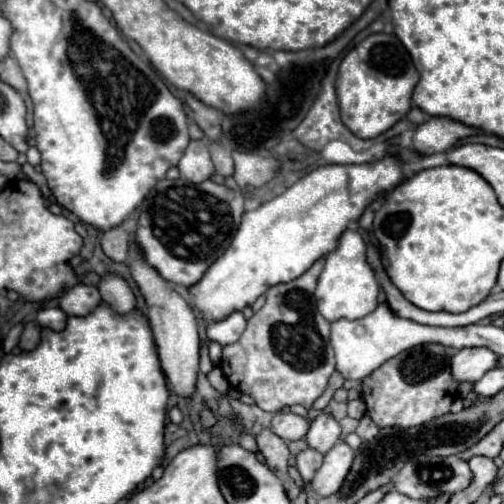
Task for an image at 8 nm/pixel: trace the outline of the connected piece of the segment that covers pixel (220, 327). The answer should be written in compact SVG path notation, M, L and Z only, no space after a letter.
M233 312L225 320L207 326L207 340L209 342L217 342L221 346L227 346L231 342L237 342L239 336L243 334L243 330L245 330L243 314L241 312Z

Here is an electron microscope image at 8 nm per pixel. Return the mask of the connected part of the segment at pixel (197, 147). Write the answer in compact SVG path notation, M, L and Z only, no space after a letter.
M191 140L183 158L179 160L177 168L181 172L181 178L185 178L193 184L207 180L215 172L215 168L213 168L205 140Z

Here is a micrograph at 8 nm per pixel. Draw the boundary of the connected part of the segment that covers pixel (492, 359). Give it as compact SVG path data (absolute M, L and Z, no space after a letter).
M463 348L451 358L455 382L477 382L487 370L497 366L497 354L487 348Z

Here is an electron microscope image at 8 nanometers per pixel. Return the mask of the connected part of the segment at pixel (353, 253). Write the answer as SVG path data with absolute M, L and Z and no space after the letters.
M349 228L341 234L337 248L325 256L325 268L315 288L317 310L319 314L323 314L327 322L337 322L339 318L359 320L377 308L377 294L379 294L379 284L365 260L365 240L357 230Z

